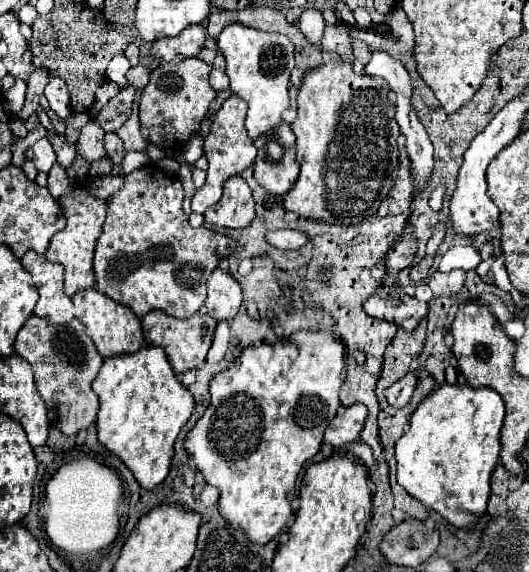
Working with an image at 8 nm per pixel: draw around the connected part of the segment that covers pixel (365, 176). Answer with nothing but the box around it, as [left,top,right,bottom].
[282,61,400,225]

